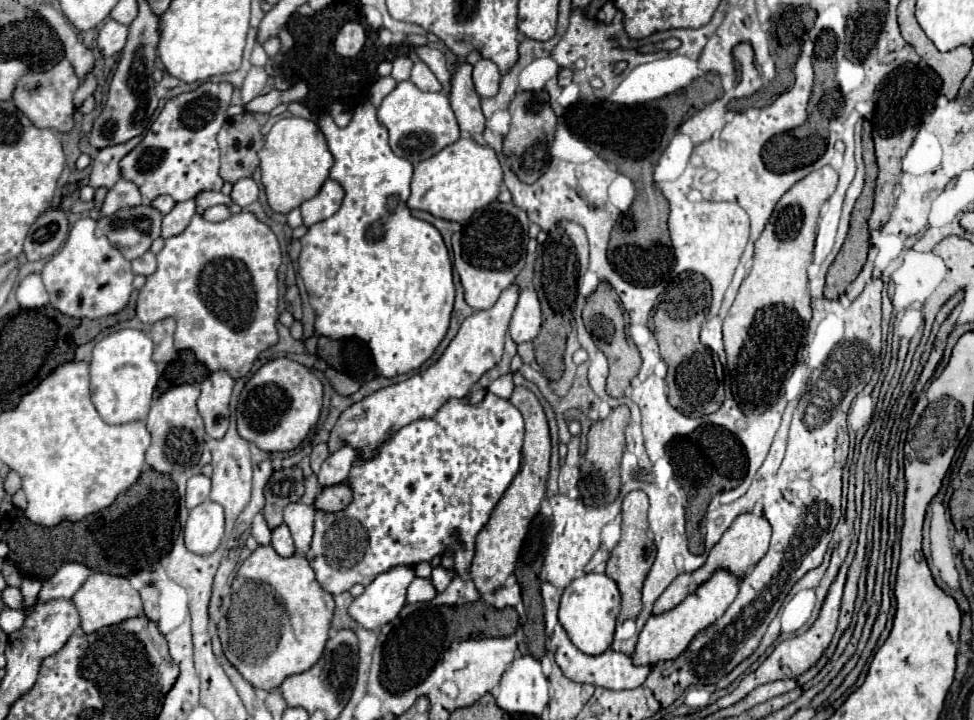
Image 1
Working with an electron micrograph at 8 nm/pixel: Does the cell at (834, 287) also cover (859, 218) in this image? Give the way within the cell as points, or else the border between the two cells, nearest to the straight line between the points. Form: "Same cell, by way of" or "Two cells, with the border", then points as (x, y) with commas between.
Same cell, by way of (853, 253)

